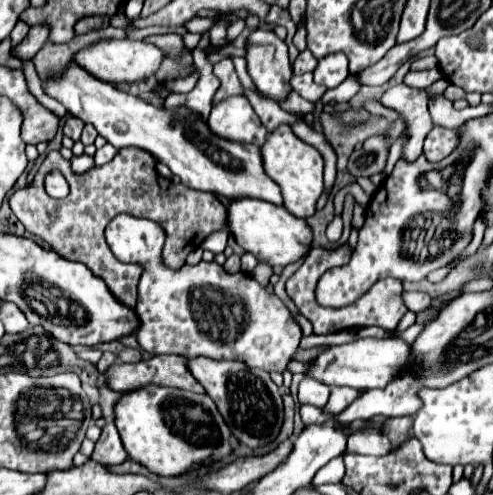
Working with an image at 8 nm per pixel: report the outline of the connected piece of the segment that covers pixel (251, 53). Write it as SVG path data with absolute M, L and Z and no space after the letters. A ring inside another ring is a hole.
M258 29L248 37L246 61L252 83L264 99L284 101L292 87L292 67L288 61L288 47L272 31Z

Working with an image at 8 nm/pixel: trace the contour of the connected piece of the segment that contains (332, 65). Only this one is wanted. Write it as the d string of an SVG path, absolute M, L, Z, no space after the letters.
M330 53L328 57L322 57L318 61L318 69L314 71L314 81L318 85L332 89L340 85L348 75L350 75L348 59L344 57L344 53Z

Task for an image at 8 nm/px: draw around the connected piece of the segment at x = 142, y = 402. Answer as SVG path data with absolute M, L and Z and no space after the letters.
M148 385L126 391L114 405L114 423L128 455L162 477L186 473L206 459L222 459L232 451L230 429L214 401L176 387Z

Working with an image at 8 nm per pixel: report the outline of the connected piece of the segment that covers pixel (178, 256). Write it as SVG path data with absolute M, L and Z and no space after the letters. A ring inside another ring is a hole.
M134 147L120 149L120 153L110 163L94 167L82 175L70 171L70 161L66 161L60 151L50 151L32 183L14 191L8 197L8 203L18 221L22 221L30 233L42 237L62 257L84 263L90 271L94 271L96 277L104 279L106 287L126 307L134 307L136 303L136 287L142 269L140 265L120 263L106 247L104 229L112 217L116 217L120 211L130 211L136 217L160 221L166 233L162 261L172 269L180 269L188 253L200 247L212 231L226 227L226 207L212 193L188 189L162 179L156 173L154 157ZM52 169L58 169L70 185L70 195L66 199L52 199L44 191L44 177Z

